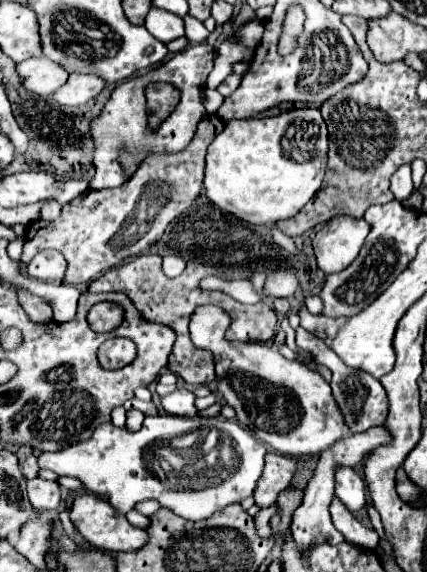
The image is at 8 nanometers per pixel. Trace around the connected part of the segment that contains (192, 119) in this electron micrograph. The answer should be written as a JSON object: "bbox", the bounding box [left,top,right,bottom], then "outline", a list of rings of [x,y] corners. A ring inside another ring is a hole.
{"bbox":[88,43,214,189],"outline":[[[206,43],[190,45],[184,51],[176,53],[172,59],[162,63],[156,69],[150,69],[144,77],[132,77],[120,83],[114,93],[110,95],[106,107],[102,109],[100,117],[94,119],[92,125],[92,137],[96,139],[96,153],[94,153],[94,177],[88,187],[92,189],[108,189],[108,187],[120,187],[126,179],[122,173],[120,163],[116,161],[118,149],[124,147],[126,151],[138,153],[138,151],[148,151],[148,153],[176,153],[182,151],[194,137],[198,121],[206,115],[204,103],[202,103],[202,91],[206,85],[206,77],[212,71],[212,61],[214,61],[214,47]],[[156,81],[166,81],[172,83],[174,87],[180,89],[180,103],[176,109],[154,129],[148,125],[148,111],[146,111],[146,85],[156,83]]]}

